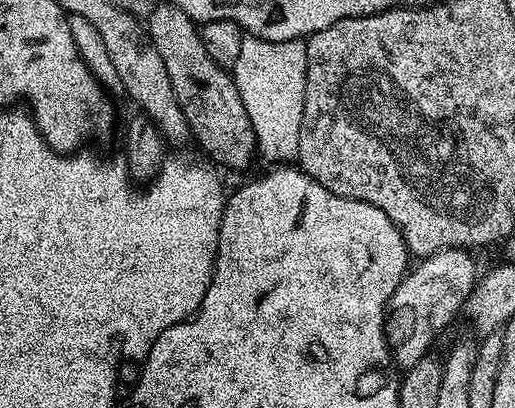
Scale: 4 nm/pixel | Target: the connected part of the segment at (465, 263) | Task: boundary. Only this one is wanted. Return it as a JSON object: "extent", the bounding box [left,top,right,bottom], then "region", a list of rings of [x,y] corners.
{"extent":[387,248,477,370],"region":[[[466,248],[441,250],[432,256],[422,257],[419,264],[403,277],[390,302],[387,314],[387,344],[391,348],[394,363],[406,370],[417,366],[434,348],[435,336],[462,313],[471,291],[477,283],[475,260]]]}

